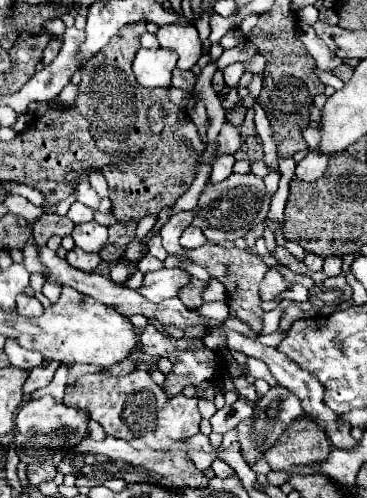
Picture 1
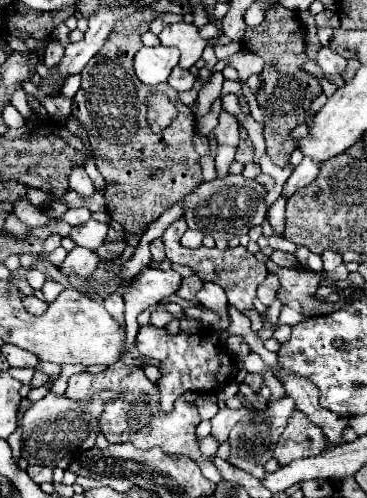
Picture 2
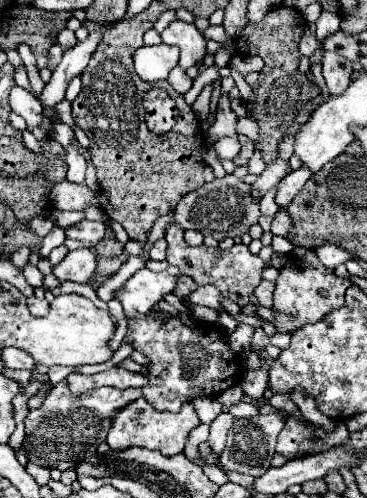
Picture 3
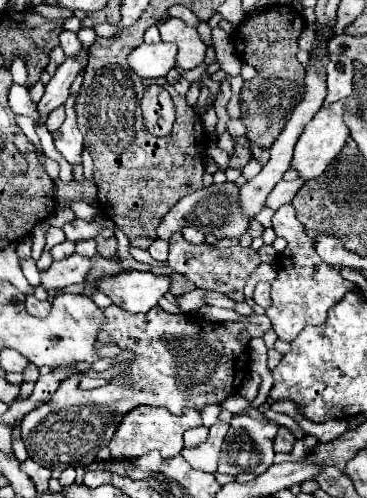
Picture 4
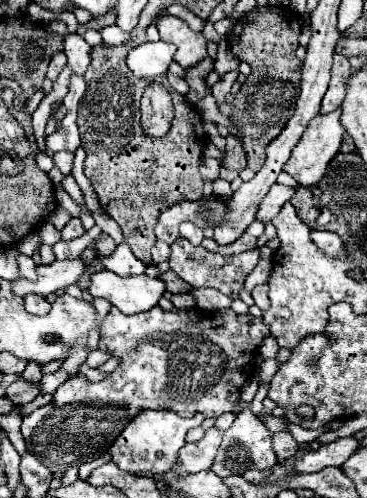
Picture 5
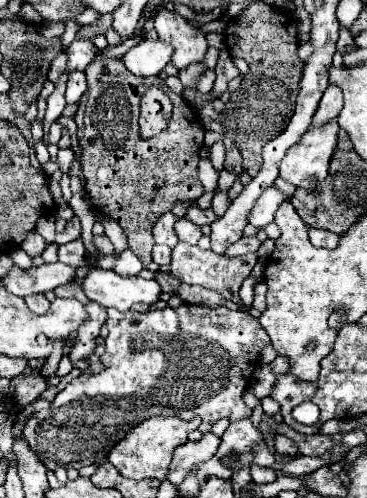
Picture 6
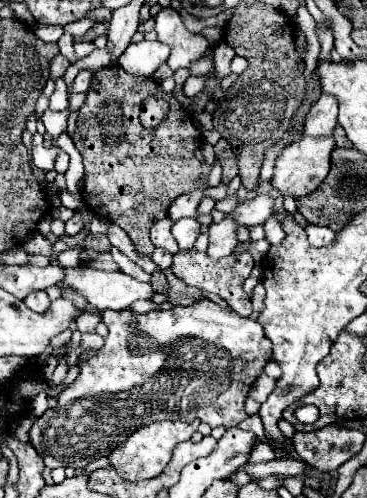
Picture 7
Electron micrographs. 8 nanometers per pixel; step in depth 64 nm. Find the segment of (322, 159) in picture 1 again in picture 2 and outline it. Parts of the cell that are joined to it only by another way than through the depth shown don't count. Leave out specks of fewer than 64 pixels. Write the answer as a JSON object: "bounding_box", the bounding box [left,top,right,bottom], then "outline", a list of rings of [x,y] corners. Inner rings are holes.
{"bounding_box":[282,158,320,200],"outline":[[[304,158],[304,160],[294,168],[292,176],[286,180],[282,196],[288,200],[288,198],[298,190],[298,188],[302,188],[302,186],[310,184],[310,182],[318,176],[318,168],[320,168],[320,164],[312,162],[310,158]]]}

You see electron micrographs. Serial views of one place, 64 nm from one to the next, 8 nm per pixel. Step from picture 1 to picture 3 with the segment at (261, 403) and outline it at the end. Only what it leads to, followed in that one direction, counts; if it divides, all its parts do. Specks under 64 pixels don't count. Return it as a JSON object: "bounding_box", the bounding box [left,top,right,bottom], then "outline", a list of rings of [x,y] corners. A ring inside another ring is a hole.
{"bounding_box":[220,414,284,476],"outline":[[[278,414],[270,416],[256,416],[252,422],[244,422],[244,418],[238,418],[232,428],[228,430],[226,448],[220,454],[220,466],[224,472],[240,472],[240,474],[252,474],[262,476],[270,468],[270,460],[274,456],[274,446],[280,430],[284,428],[284,420]]]}

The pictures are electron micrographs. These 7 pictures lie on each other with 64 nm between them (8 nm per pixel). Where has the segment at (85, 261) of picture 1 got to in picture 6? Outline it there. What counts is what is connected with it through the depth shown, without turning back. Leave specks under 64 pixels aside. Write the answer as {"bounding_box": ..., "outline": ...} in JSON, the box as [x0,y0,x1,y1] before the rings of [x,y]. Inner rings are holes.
{"bounding_box":[2,262,76,298],"outline":[[[62,262],[44,264],[38,268],[32,266],[30,270],[12,266],[10,272],[2,278],[2,284],[10,294],[26,298],[30,294],[46,294],[66,282],[72,282],[74,276],[76,276],[76,268],[66,266]]]}

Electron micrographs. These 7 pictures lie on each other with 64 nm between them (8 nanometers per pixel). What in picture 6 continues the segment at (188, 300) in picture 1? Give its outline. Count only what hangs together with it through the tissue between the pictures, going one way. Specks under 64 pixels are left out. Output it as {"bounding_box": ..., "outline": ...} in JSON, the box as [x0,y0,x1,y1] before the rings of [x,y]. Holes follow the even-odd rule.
{"bounding_box":[154,272,180,294],"outline":[[[156,272],[156,276],[154,276],[154,280],[160,284],[160,288],[162,288],[162,292],[170,292],[170,294],[174,294],[176,290],[178,290],[178,286],[180,286],[180,280],[178,278],[174,278],[172,274],[166,274],[166,272]]]}

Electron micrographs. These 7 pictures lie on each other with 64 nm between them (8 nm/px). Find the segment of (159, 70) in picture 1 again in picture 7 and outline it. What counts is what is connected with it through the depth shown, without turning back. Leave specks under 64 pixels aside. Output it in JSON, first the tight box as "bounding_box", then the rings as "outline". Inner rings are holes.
{"bounding_box":[118,40,170,76],"outline":[[[140,40],[138,44],[130,44],[124,54],[118,58],[118,64],[136,76],[152,76],[160,64],[166,62],[170,48],[162,42]]]}

